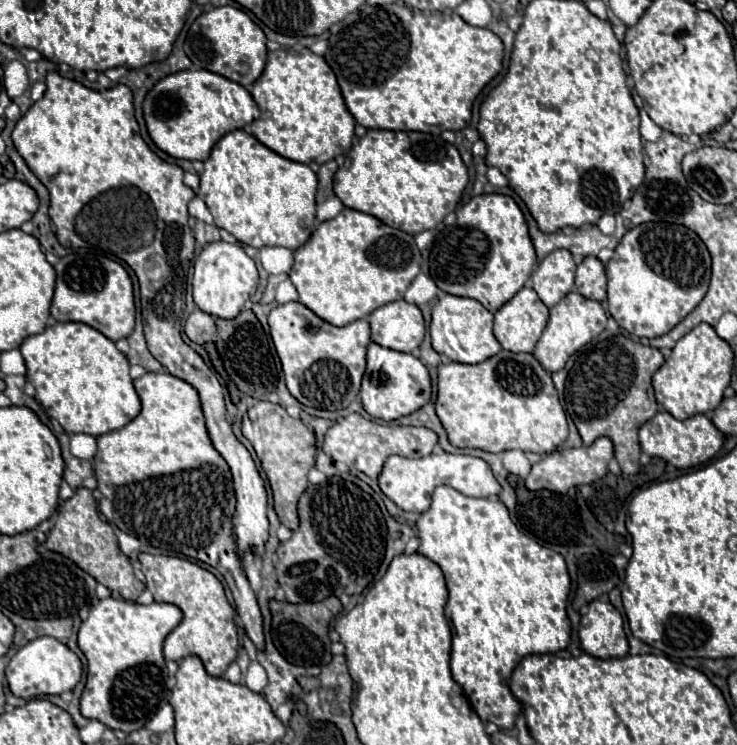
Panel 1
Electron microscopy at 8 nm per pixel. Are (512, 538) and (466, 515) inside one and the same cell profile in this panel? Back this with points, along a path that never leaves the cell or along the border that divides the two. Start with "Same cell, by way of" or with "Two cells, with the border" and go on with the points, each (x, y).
Same cell, by way of (510, 539), (491, 556), (477, 542), (463, 523)

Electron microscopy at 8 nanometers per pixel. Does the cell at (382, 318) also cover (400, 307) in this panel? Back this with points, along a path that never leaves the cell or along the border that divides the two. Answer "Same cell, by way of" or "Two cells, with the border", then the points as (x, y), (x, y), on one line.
Same cell, by way of (391, 313)

